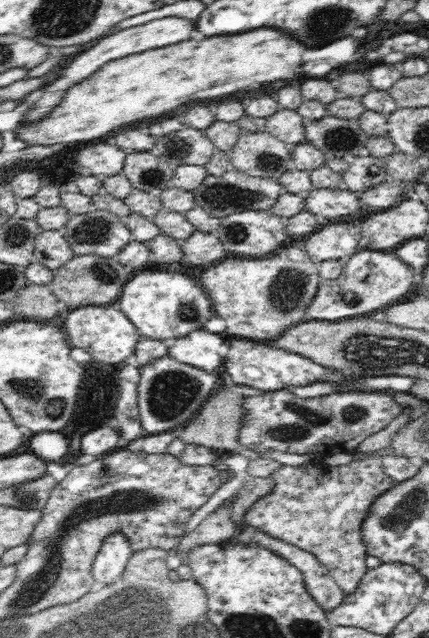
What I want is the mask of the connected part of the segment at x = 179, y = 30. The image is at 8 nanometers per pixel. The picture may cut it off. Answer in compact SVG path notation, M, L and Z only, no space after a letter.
M167 16L167 18L159 18L159 20L153 20L147 24L141 24L141 26L133 26L133 28L127 28L120 32L113 33L111 35L105 35L91 44L89 50L85 50L83 54L79 54L71 64L69 68L65 70L65 74L55 82L51 84L43 94L41 98L29 106L27 114L25 114L25 122L21 122L21 126L27 126L31 120L39 120L41 116L45 116L49 110L53 110L53 106L57 106L61 102L61 96L63 92L67 92L69 86L85 80L89 74L93 74L99 66L103 66L105 62L111 62L111 60L117 60L117 58L123 58L123 56L129 56L129 54L137 54L137 52L145 52L145 50L153 50L153 48L161 48L161 46L169 46L169 44L177 44L177 42L183 42L183 40L189 40L193 38L193 32L195 32L195 24L193 20L187 20L187 18L177 18L177 16Z

